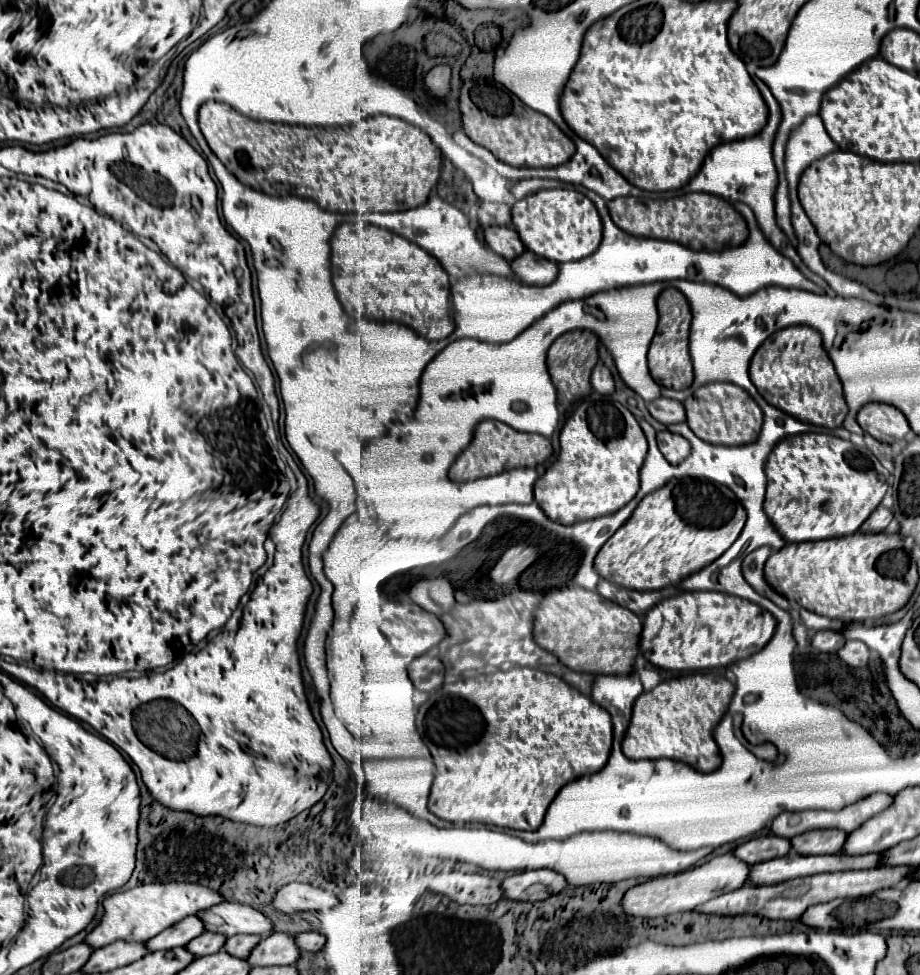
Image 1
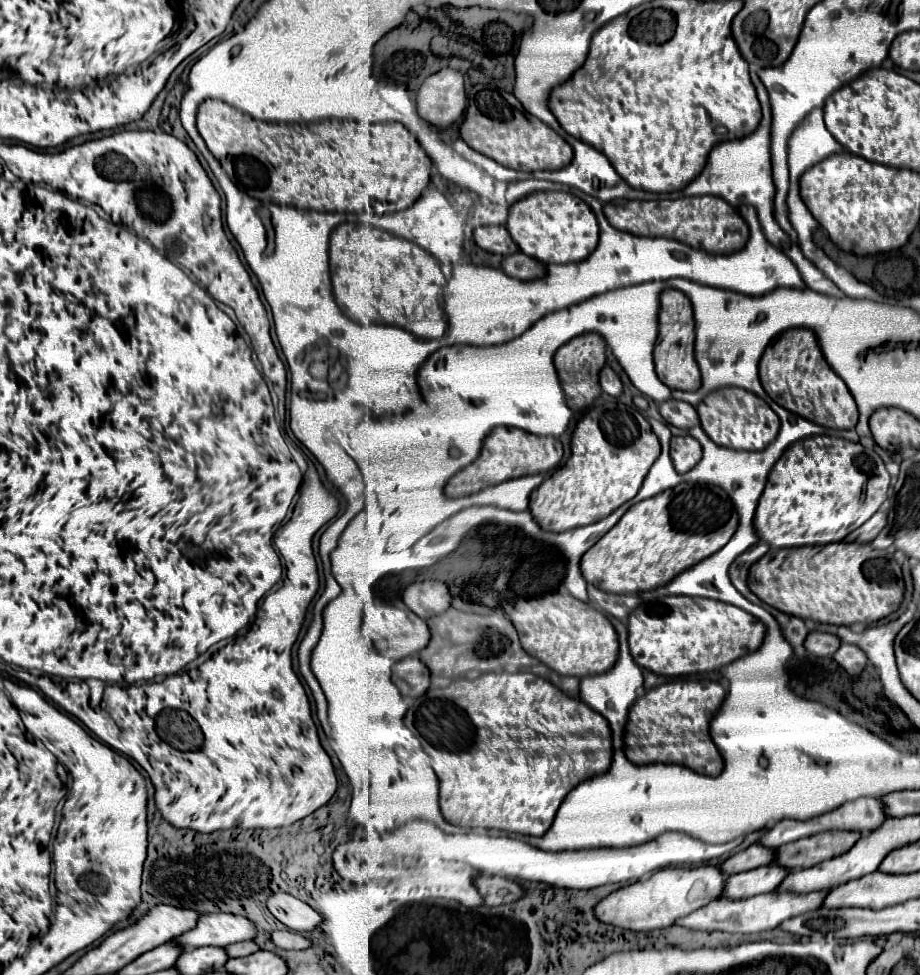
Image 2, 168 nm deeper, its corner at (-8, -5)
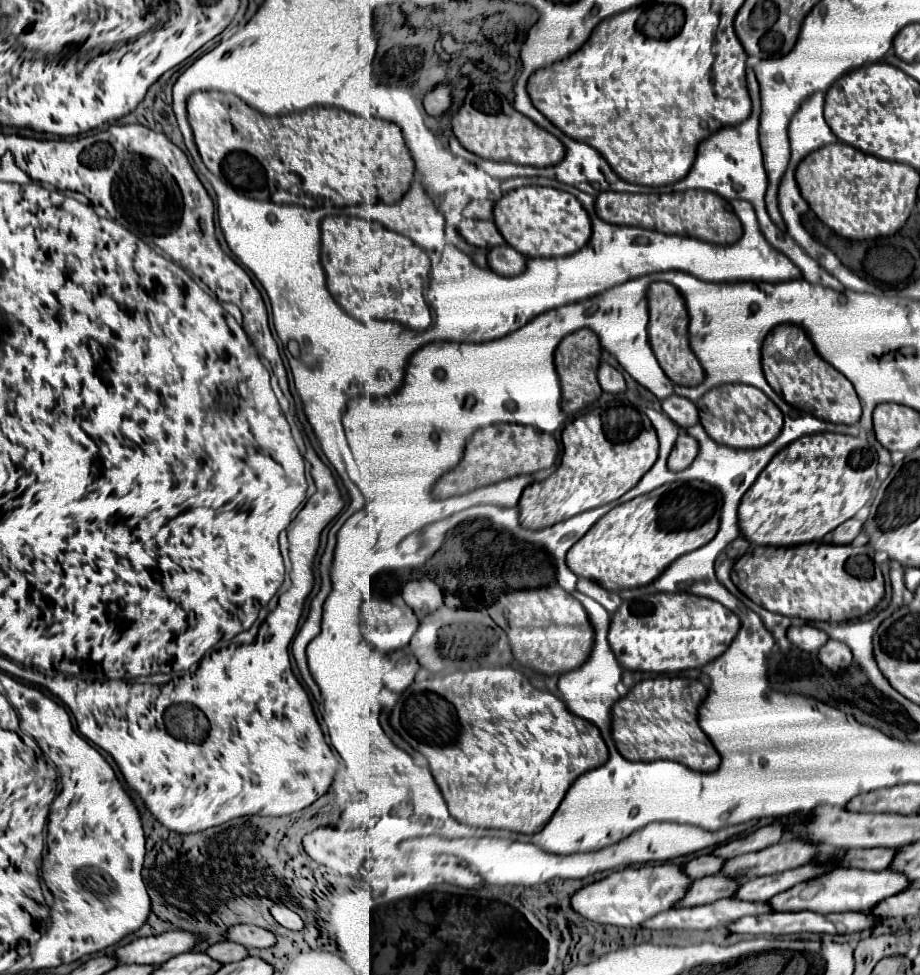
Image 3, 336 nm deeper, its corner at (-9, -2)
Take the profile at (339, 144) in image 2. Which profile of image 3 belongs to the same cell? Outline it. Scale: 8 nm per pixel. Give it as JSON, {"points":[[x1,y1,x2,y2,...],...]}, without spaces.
{"points":[[217,90,193,92,187,100,187,116,203,164,213,176,227,184,233,182,233,188,247,198,299,204,305,208,317,208,325,202,335,206,373,206,377,202,397,202,397,198,409,190,413,178,415,166,401,136,401,128,381,118,367,120,339,108,309,108,289,116,265,116,235,94]]}

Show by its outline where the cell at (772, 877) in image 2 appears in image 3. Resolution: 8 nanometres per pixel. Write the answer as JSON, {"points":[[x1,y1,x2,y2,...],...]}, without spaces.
{"points":[[721,874,705,876,699,880,693,880,685,896,673,908,691,908,701,904,711,904,721,898,729,898,733,890,737,890,737,884,733,884,729,878,721,878]]}

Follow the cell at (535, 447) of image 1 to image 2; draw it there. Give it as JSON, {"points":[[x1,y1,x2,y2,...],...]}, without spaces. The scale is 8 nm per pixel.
{"points":[[496,427,486,437,478,459,468,467,464,467,462,471,458,471,446,483,446,495,448,497,472,495,488,485,502,483,506,479,514,479,530,473,546,473,552,467,556,467,560,461,562,461,562,443,556,437,538,437,514,427]]}

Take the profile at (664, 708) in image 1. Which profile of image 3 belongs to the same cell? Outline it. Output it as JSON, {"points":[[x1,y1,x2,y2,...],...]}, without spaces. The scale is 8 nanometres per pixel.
{"points":[[653,678,635,684,611,712,611,736,625,760,673,760,697,772,717,770,721,758,697,724,697,708,707,688,691,678]]}

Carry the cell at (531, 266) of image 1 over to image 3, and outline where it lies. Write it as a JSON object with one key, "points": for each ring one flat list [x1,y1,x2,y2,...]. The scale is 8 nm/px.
{"points":[[503,244,503,246,489,250,487,264,493,272,501,276,517,276,521,274,521,270,525,270,525,256,513,250,511,246]]}

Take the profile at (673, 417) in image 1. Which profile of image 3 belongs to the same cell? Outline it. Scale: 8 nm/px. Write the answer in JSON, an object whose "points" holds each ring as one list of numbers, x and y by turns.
{"points":[[671,394,669,398,663,400,663,412,681,428,689,428,699,422,697,406,691,400,677,394]]}

